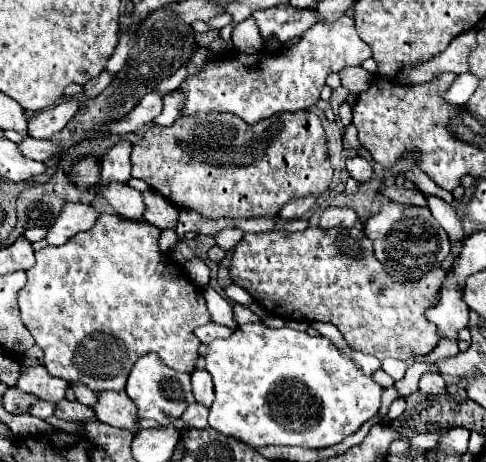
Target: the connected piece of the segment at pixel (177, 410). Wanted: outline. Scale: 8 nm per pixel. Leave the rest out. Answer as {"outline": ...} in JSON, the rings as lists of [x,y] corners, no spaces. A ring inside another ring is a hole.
{"outline":[[[144,354],[136,360],[128,382],[126,382],[126,394],[138,408],[140,418],[152,418],[160,422],[162,426],[168,424],[168,416],[180,418],[182,412],[190,402],[194,402],[192,388],[190,388],[190,374],[176,372],[168,366],[164,366],[156,354]]]}

